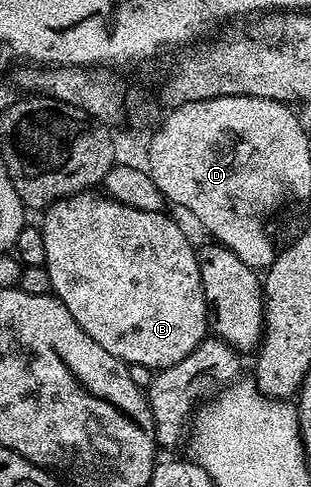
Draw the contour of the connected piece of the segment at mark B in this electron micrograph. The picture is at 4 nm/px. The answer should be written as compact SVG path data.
M87 191L52 202L41 217L45 268L51 277L53 296L72 311L72 319L104 351L119 357L127 366L143 365L157 371L180 363L207 336L208 306L198 254L192 242L180 233L173 216L138 210L101 192Z

